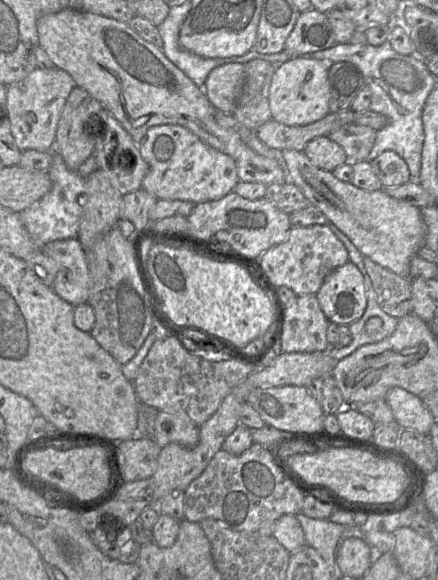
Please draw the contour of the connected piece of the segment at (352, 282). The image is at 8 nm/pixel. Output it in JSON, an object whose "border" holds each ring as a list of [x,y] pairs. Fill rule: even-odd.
{"border":[[[348,261],[325,278],[316,297],[329,322],[350,325],[366,310],[363,275],[355,264]]]}

